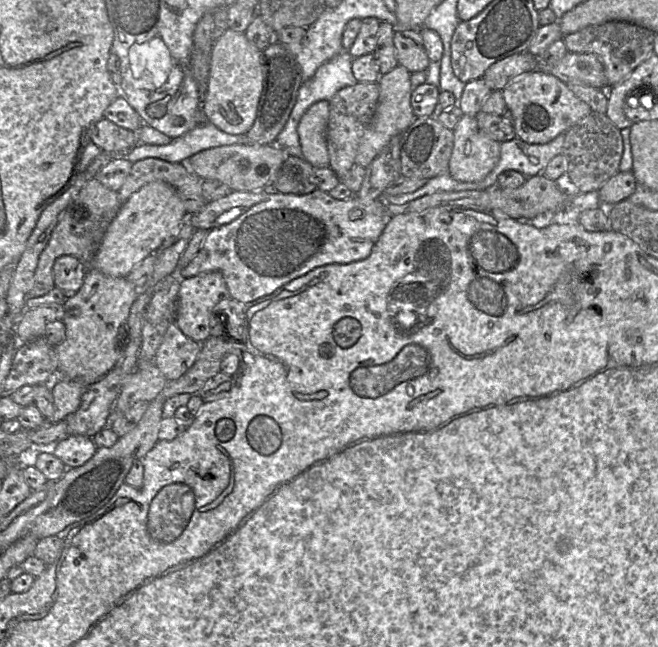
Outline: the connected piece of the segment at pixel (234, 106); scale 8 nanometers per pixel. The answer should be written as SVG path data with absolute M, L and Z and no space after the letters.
M226 30L215 41L203 115L221 131L239 135L246 134L252 127L263 88L263 54L249 42L243 32Z

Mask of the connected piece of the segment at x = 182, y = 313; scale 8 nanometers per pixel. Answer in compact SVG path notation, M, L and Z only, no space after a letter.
M219 271L181 279L175 323L187 337L203 343L210 336L214 307L228 298L229 290Z

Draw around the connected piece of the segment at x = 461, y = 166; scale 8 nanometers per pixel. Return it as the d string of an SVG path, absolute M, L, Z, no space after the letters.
M462 115L453 129L448 173L460 182L483 180L500 159L500 143L478 126L476 116Z

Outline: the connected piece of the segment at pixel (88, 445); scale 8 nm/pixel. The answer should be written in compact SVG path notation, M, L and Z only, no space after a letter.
M68 435L51 447L51 453L59 458L66 468L76 468L91 459L96 449L91 438Z

